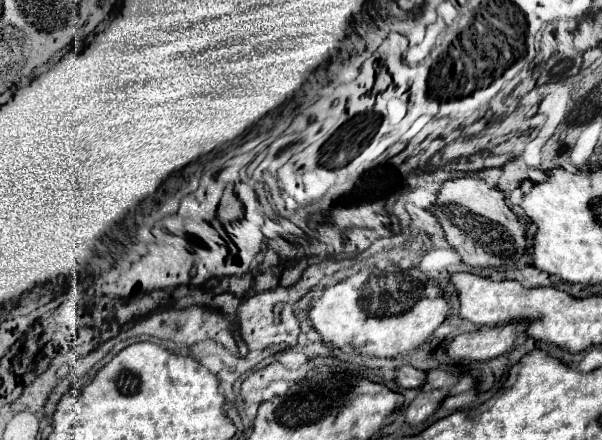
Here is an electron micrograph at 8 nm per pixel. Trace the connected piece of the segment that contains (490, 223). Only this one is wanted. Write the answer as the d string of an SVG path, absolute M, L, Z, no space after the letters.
M464 176L446 180L440 186L434 216L444 228L448 244L460 254L462 262L478 268L512 266L526 250L524 228L516 214L506 206L504 194L498 188L488 186L480 178Z

